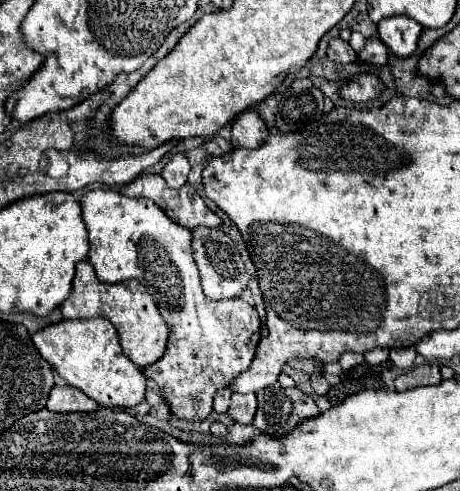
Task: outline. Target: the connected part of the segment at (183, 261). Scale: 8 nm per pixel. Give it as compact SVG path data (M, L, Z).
M111 188L91 190L81 200L81 218L89 232L89 262L97 278L109 284L129 278L145 282L169 324L171 334L165 356L147 366L145 376L163 388L165 400L177 418L205 420L211 414L215 392L245 372L255 356L261 340L257 310L241 298L215 302L203 294L191 252L191 230L169 220L151 200L127 198Z

